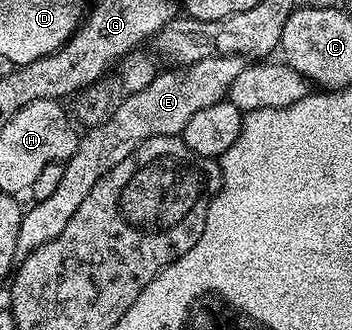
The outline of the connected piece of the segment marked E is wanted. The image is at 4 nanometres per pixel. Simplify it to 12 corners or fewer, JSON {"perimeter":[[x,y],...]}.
{"perimeter":[[245,62],[156,73],[92,126],[61,184],[24,213],[26,256],[65,232],[93,184],[145,140],[182,135]]}

